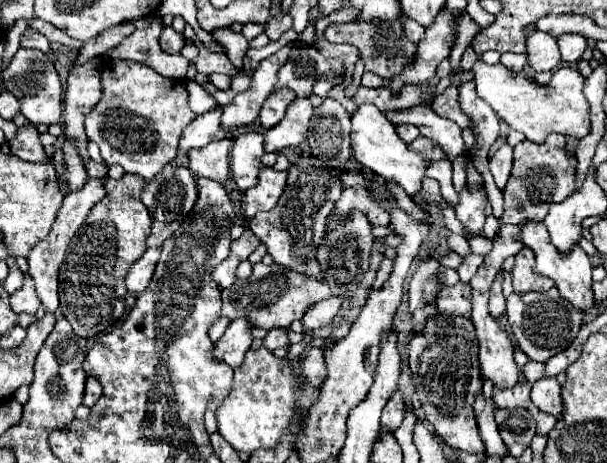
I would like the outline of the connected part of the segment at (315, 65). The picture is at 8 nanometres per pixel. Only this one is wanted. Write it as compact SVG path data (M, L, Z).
M310 45L304 47L294 47L290 53L290 59L286 65L282 65L278 73L278 83L276 89L290 87L298 97L310 97L312 87L328 71L334 71L338 77L342 73L344 65L338 59L324 59L320 51L316 51Z

